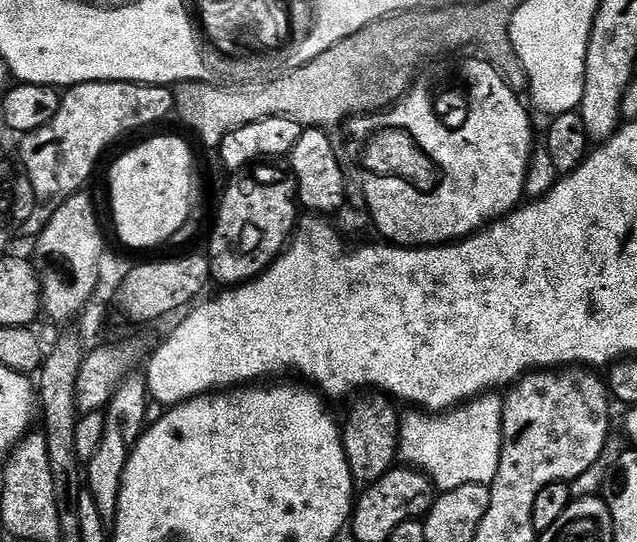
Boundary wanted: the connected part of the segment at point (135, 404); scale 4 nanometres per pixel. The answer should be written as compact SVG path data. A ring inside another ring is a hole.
M127 373L114 389L110 402L104 411L104 438L100 440L100 448L96 448L96 456L85 467L84 482L90 491L92 500L96 500L96 509L100 511L100 520L113 523L120 500L120 484L122 473L128 464L130 449L136 445L138 438L148 425L146 418L146 402L151 401L148 383L141 373Z

